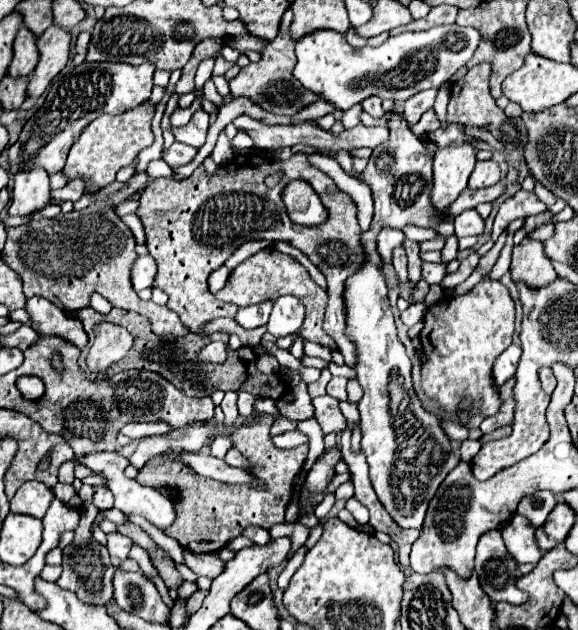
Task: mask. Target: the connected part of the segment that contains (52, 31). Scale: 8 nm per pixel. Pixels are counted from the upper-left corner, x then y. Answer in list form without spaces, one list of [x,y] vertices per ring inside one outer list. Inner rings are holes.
[[[50,25],[42,37],[38,37],[38,51],[40,59],[36,69],[30,73],[30,83],[26,97],[36,99],[44,93],[44,89],[50,85],[50,81],[64,69],[70,53],[70,33]]]

